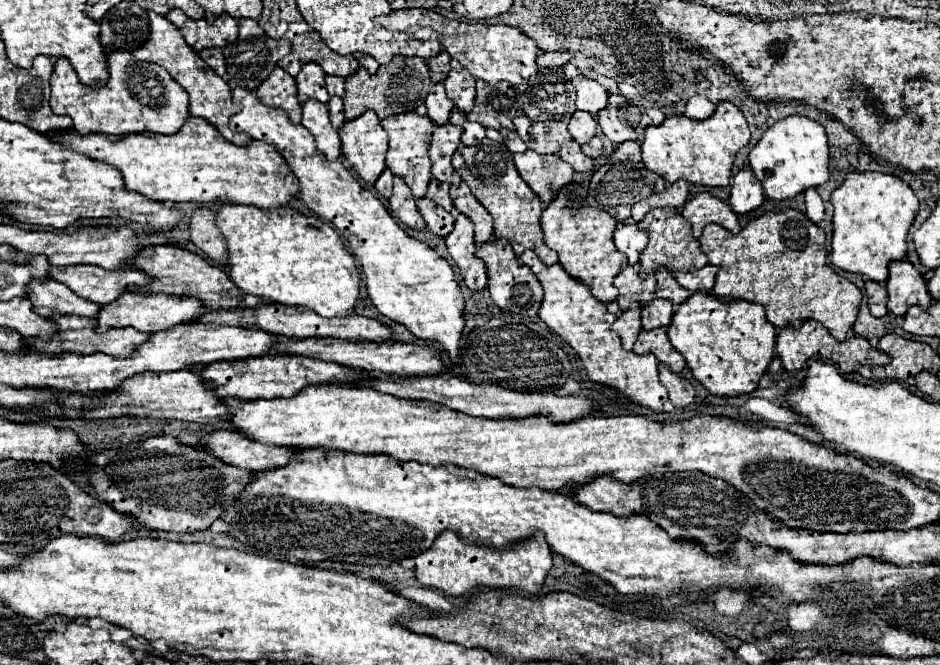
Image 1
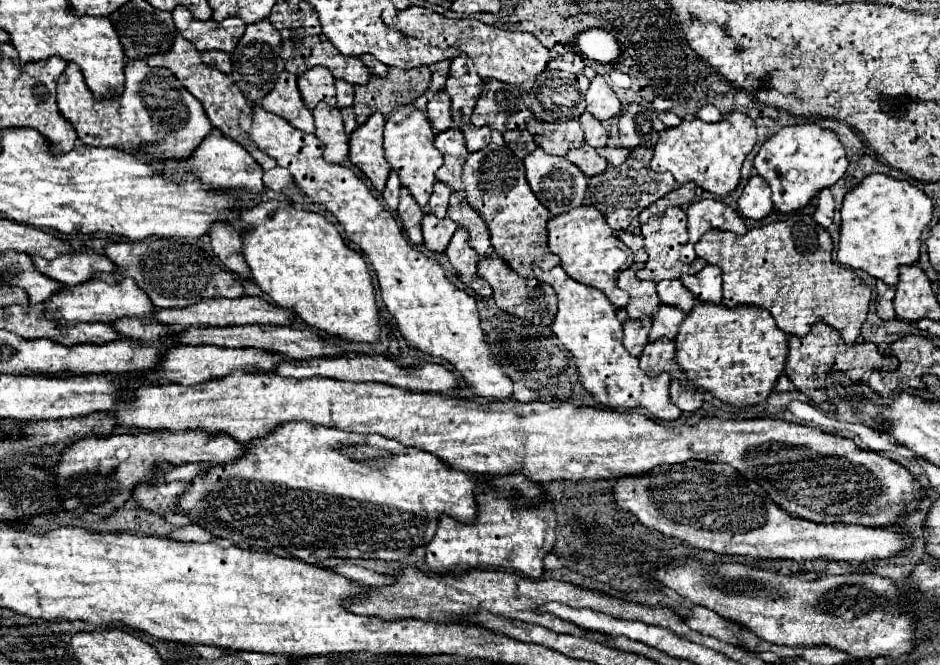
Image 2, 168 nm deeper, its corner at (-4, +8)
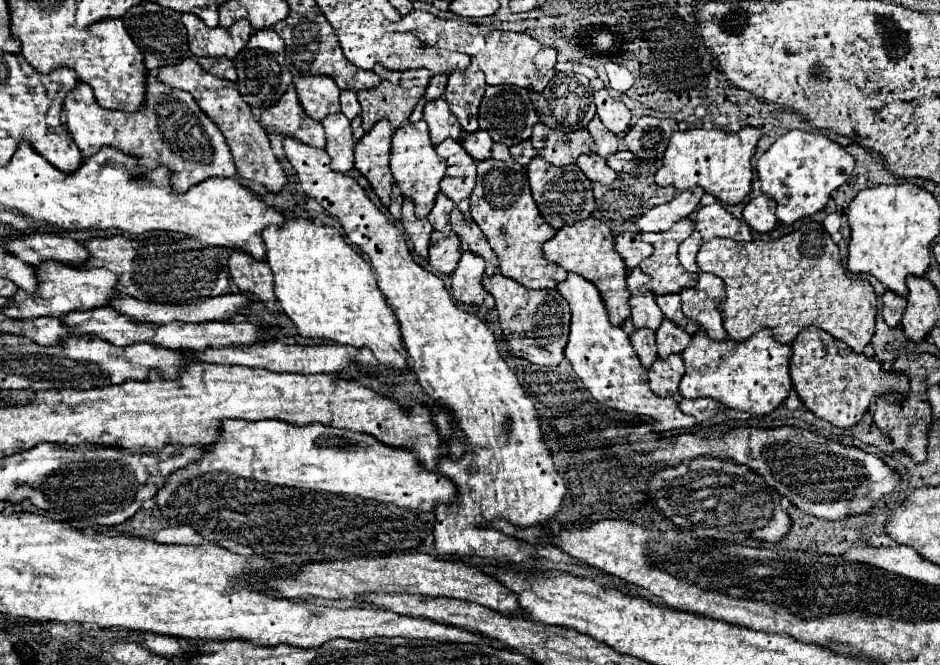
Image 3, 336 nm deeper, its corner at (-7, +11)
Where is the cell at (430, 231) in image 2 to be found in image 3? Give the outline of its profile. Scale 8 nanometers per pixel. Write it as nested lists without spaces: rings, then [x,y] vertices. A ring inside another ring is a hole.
[[[441,231],[431,233],[429,245],[429,263],[439,273],[453,273],[461,255],[461,243],[455,233],[443,235]]]

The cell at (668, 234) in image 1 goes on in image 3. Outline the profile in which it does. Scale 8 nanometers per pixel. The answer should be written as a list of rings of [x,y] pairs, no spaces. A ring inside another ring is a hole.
[[[681,219],[665,233],[641,233],[641,239],[653,245],[653,255],[645,259],[639,267],[651,275],[647,289],[665,295],[665,293],[679,293],[685,287],[693,287],[699,273],[689,273],[681,267],[677,259],[677,247],[693,233],[693,221]]]

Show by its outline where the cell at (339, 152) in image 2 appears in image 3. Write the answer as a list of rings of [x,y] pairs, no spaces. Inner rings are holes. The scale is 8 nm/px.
[[[343,113],[327,115],[321,125],[327,133],[325,151],[331,157],[331,169],[347,173],[353,167],[353,147],[355,139],[351,135],[351,121]]]

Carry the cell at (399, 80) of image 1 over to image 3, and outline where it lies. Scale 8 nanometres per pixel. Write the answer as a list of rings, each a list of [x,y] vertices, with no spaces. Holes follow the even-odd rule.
[[[407,69],[401,73],[399,85],[393,85],[389,81],[381,81],[379,87],[375,87],[371,91],[357,91],[357,99],[363,107],[363,113],[361,113],[363,129],[369,131],[379,119],[389,119],[393,129],[401,127],[409,119],[413,107],[417,105],[417,99],[423,97],[423,93],[429,85],[429,79],[431,79],[431,71],[427,71],[427,69]]]

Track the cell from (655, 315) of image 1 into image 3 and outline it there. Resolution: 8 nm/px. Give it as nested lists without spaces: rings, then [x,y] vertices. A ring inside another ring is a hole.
[[[663,319],[663,323],[657,329],[657,347],[661,359],[665,359],[671,353],[683,353],[689,341],[691,337],[683,331],[683,327],[675,327],[675,323],[671,323],[669,319]]]

